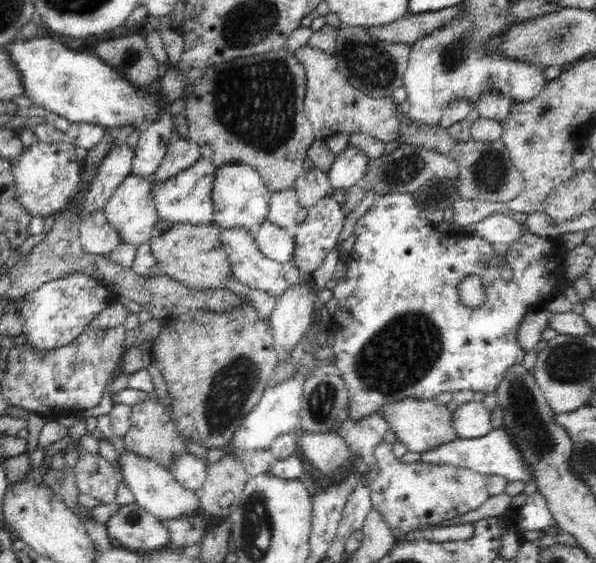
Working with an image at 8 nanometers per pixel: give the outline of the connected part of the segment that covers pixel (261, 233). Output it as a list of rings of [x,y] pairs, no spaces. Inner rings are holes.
[[[266,220],[253,232],[256,244],[264,256],[285,266],[291,264],[296,244],[293,230],[280,228]]]

